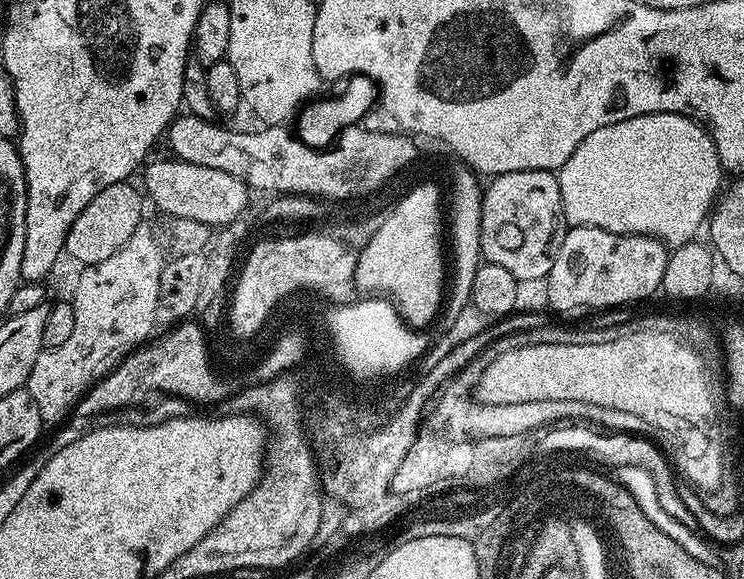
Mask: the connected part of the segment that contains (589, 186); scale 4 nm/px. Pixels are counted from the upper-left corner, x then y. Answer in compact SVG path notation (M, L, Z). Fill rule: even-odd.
M655 112L594 130L559 170L564 219L574 228L601 228L619 236L653 236L669 249L691 244L722 191L722 169L711 136L689 116Z

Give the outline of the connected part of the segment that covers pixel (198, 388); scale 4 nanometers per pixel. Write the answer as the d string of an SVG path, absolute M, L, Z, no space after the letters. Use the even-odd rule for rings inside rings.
M184 320L163 332L166 333L130 352L108 374L95 382L80 398L76 412L86 418L134 406L154 392L172 394L200 404L220 404L229 387L221 386L206 368L204 349L208 338L203 330L192 320Z

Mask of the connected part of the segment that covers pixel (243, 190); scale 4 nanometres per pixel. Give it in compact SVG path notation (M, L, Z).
M153 159L143 169L143 172L145 171L143 191L148 200L152 199L152 204L158 211L165 212L168 218L193 220L209 226L223 226L242 216L245 211L243 208L248 204L250 189L241 180L234 178L234 174L210 170L210 166L194 166L194 162L167 159L156 161Z

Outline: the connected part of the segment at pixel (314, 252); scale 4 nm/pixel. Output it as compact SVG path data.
M300 234L260 241L249 252L238 278L235 277L227 323L240 334L250 334L262 322L274 300L292 286L324 284L326 294L342 300L350 298L350 294L358 294L354 278L356 257L357 253L345 241L332 234Z

